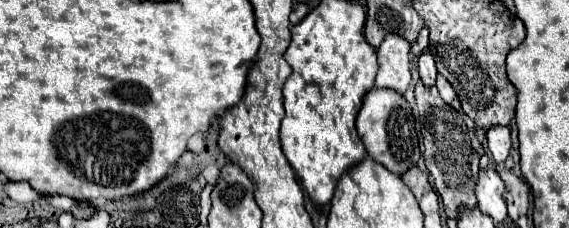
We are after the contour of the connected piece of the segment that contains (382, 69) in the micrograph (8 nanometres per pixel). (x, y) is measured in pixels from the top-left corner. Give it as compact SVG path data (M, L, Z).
M386 35L376 53L376 87L386 87L404 93L410 85L410 43L400 35Z

